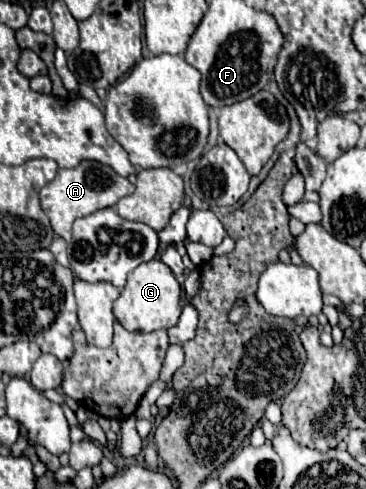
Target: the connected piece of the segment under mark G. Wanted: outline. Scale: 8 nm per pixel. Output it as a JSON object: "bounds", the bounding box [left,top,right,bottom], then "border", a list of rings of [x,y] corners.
{"bounds":[114,258,180,332],"border":[[[160,258],[144,262],[132,270],[120,298],[114,302],[114,316],[128,332],[154,332],[160,328],[168,330],[178,322],[180,312],[180,284]]]}

